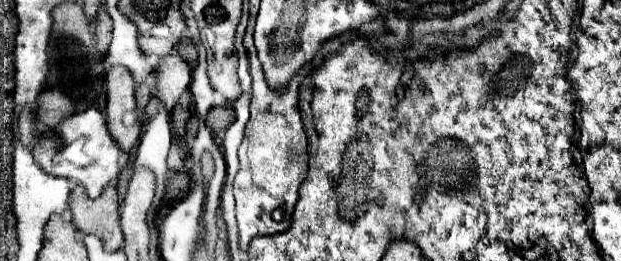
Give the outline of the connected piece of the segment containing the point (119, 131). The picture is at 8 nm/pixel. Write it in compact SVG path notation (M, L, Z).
M121 65L107 69L107 125L113 139L129 155L141 135L141 111L135 101L135 79Z

